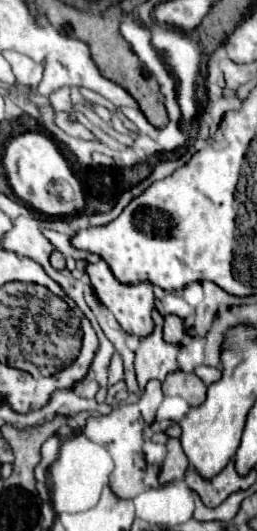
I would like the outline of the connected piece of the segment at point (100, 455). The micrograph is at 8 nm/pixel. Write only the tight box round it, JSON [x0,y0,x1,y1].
[51,434,115,514]

